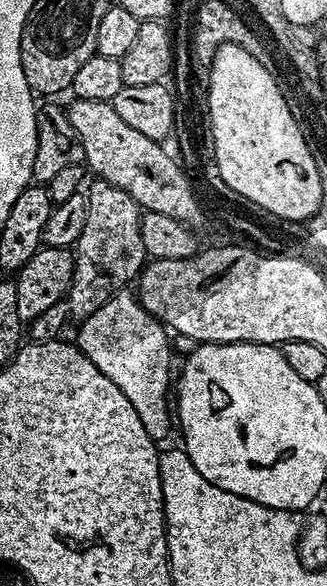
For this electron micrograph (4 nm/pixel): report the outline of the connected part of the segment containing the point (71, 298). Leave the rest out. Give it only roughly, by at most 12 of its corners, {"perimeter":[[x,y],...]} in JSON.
{"perimeter":[[99,179],[86,189],[66,298],[76,323],[146,264],[140,204]]}

